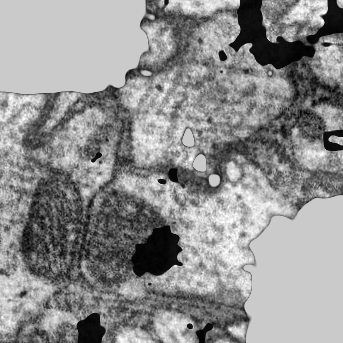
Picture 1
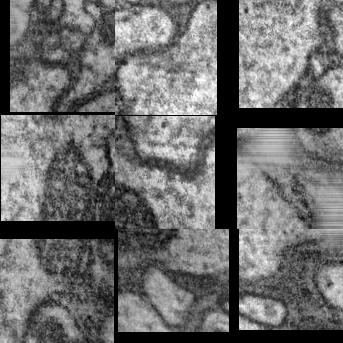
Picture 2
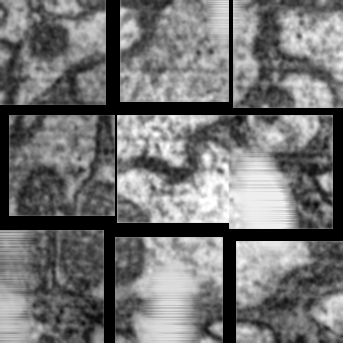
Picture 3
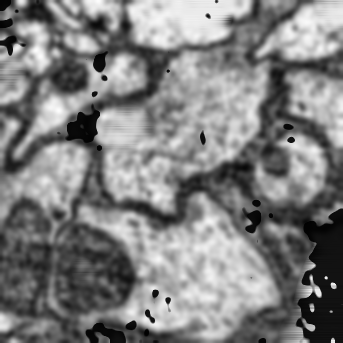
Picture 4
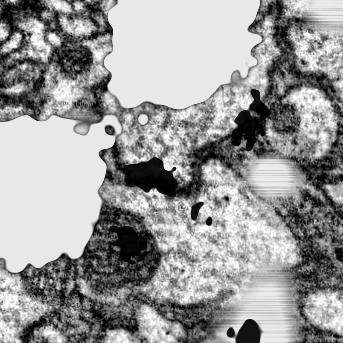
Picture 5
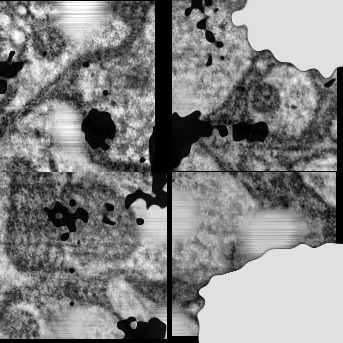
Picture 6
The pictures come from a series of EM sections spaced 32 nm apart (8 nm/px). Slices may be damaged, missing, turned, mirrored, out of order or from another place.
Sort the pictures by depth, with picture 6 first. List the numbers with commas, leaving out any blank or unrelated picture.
6, 2, 5, 4, 3, 1

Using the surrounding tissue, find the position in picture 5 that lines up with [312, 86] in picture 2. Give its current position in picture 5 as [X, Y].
[277, 102]

